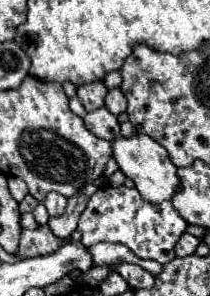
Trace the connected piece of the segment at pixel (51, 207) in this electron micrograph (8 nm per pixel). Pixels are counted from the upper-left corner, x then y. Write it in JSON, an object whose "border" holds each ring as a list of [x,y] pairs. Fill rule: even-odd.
{"border":[[[49,193],[43,199],[43,203],[45,203],[45,207],[47,207],[47,211],[49,211],[51,217],[63,215],[65,213],[65,207],[67,207],[67,199],[63,195],[59,195],[59,193]]]}

